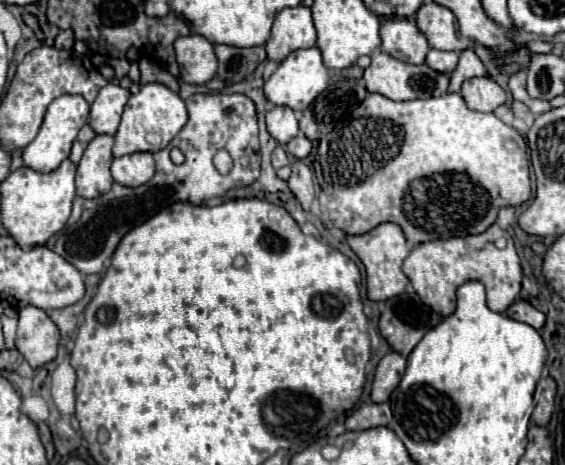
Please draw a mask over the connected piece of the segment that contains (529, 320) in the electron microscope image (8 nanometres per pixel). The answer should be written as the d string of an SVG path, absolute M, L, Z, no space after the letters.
M515 301L509 309L507 309L507 315L515 321L523 321L535 329L541 329L545 325L545 313L535 309L533 305L529 305L527 301Z

